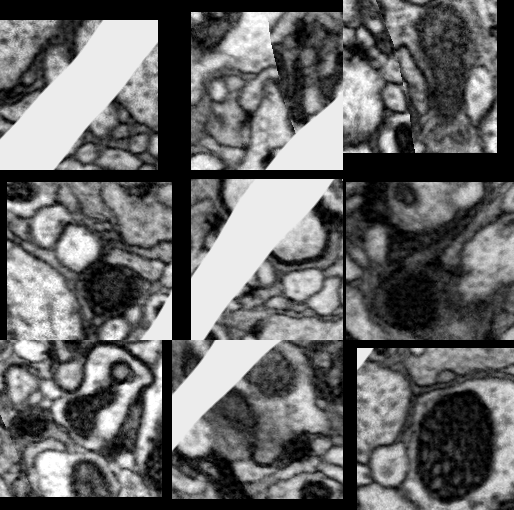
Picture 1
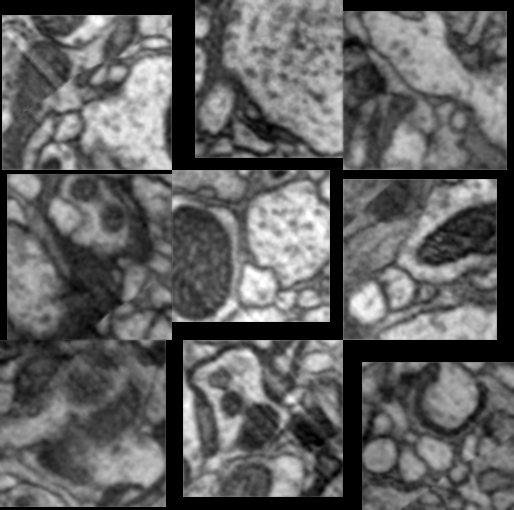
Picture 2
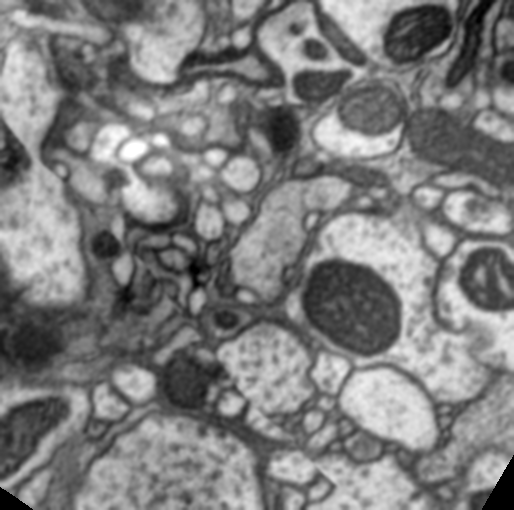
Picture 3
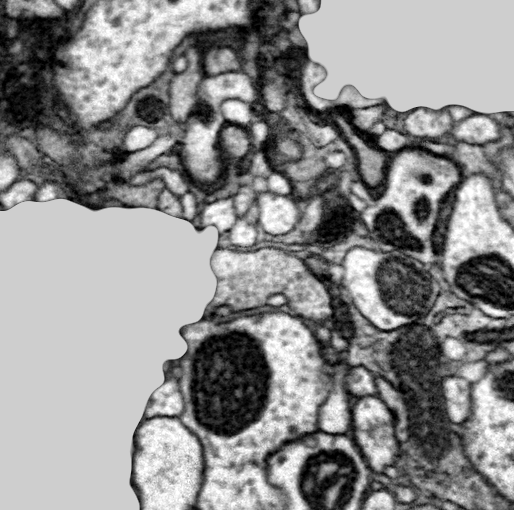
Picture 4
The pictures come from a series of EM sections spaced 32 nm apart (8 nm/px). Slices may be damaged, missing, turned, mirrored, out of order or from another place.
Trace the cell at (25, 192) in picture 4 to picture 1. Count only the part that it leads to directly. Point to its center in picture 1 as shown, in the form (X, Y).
(47, 228)

